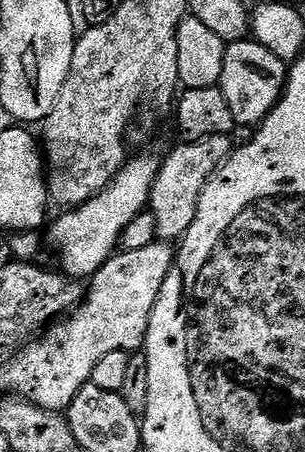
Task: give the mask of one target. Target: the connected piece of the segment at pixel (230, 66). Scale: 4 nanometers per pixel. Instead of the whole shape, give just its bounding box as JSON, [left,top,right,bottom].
[218,38,289,129]

